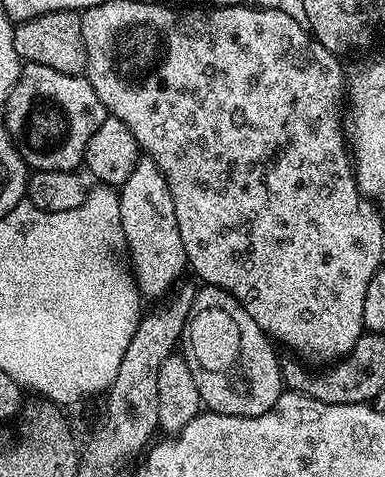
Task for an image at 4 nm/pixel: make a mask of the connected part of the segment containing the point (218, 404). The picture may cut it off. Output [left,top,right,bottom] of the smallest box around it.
[180,284,284,417]

